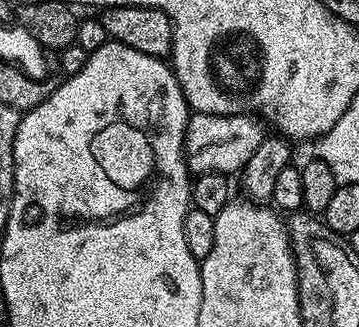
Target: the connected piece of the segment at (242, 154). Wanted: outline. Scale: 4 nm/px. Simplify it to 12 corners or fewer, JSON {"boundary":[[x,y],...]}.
{"boundary":[[191,112],[186,168],[237,174],[264,136],[257,116]]}

